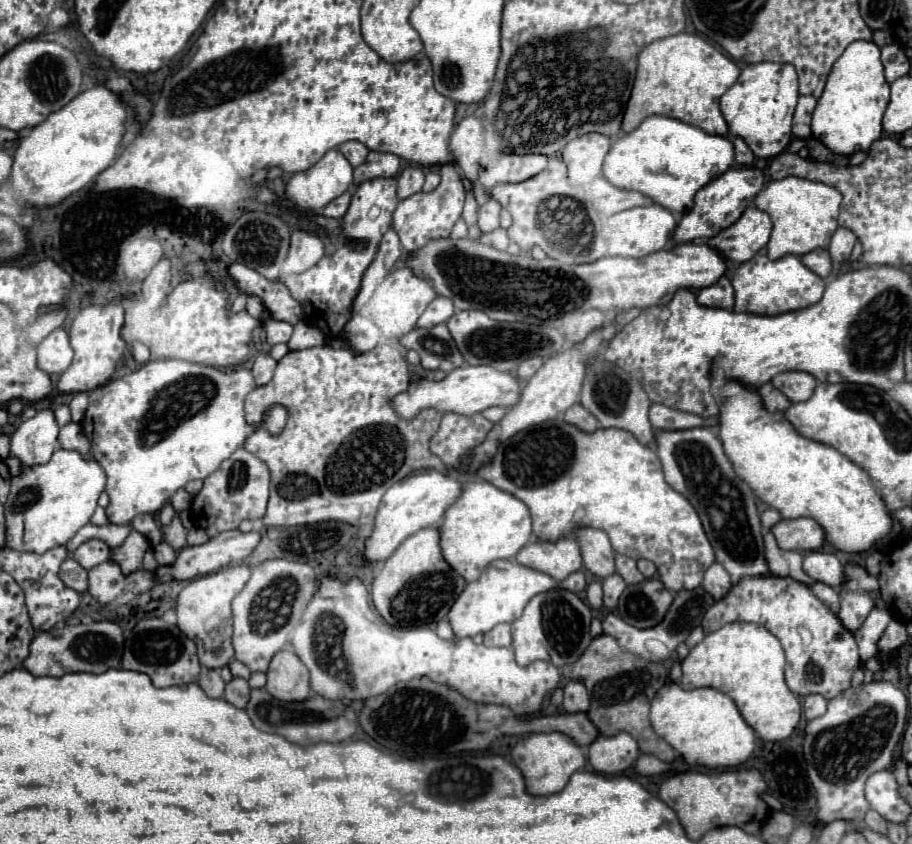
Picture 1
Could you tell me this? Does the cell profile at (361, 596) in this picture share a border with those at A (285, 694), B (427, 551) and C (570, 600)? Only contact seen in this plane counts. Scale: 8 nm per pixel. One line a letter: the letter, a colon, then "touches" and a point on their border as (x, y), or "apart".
A: touches (305, 666)
B: touches (387, 621)
C: touches (533, 661)

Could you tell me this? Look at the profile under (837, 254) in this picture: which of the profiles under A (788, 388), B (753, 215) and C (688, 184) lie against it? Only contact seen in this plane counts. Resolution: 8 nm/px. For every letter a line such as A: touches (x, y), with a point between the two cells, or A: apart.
A: apart
B: apart
C: apart

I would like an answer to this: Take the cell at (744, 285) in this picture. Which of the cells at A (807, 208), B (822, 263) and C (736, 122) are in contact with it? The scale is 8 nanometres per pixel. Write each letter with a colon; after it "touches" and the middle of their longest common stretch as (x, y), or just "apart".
A: touches (779, 257)
B: touches (809, 269)
C: apart

